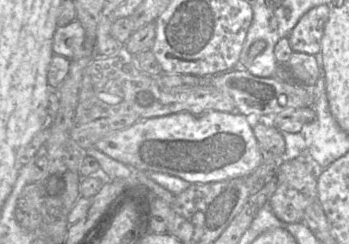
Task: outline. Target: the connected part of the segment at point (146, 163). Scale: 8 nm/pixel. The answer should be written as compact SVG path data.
M213 110L200 113L179 112L145 119L101 138L95 143L94 148L137 170L160 172L179 177L191 185L244 177L262 163L262 156L253 129L246 116L237 112L227 113Z

